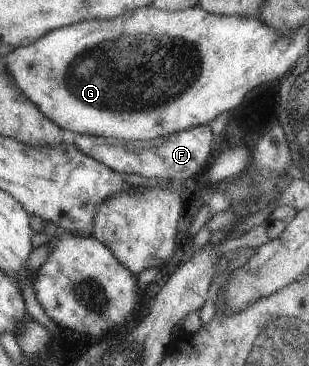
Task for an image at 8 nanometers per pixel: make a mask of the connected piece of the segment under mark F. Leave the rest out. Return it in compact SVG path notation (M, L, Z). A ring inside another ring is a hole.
M208 125L191 127L158 140L140 142L78 133L74 133L73 136L73 145L77 146L82 154L93 158L96 162L101 162L117 173L124 172L124 174L138 174L145 178L160 178L176 184L181 184L187 178L198 176L198 172L202 168L206 168L212 144L214 144L214 136Z

